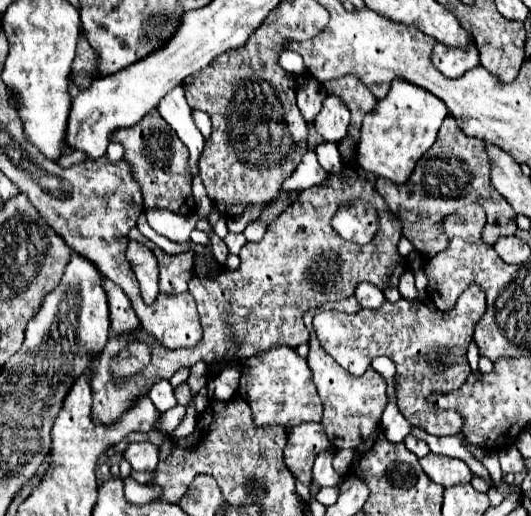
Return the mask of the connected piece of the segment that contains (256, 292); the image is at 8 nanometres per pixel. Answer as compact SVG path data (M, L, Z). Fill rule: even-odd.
M346 163L344 181L330 175L326 185L302 191L298 203L270 223L262 241L246 243L240 251L242 265L236 271L222 271L218 277L208 279L194 277L188 291L198 305L198 315L204 327L204 337L196 345L166 349L144 329L130 335L110 335L100 359L96 361L96 375L92 381L94 419L104 423L116 421L122 415L122 409L132 403L136 395L148 393L156 381L170 379L180 367L192 367L198 361L226 361L228 357L248 359L278 345L296 347L300 343L308 343L308 331L302 321L304 311L352 297L356 285L362 281L374 283L382 291L396 287L400 275L408 269L408 263L404 263L404 257L396 247L402 231L394 215L384 207L384 203L380 203L374 183L376 175L364 171L358 163ZM354 199L376 203L378 231L366 245L342 239L330 225L336 215L336 207ZM130 341L144 341L152 351L152 359L144 371L116 383L116 375L110 373L110 361L124 351Z

